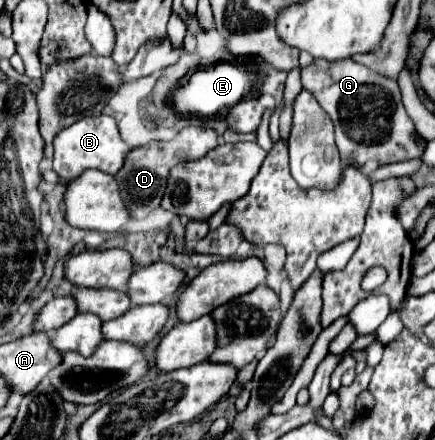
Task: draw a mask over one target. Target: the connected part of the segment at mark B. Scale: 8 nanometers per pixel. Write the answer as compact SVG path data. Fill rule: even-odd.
M91 116L91 118L83 118L75 124L71 124L69 128L61 130L55 140L53 140L53 170L63 178L63 180L75 180L75 176L79 176L79 172L87 170L87 168L99 168L101 172L107 174L117 174L129 154L127 144L121 140L119 130L117 130L117 122L111 116Z

